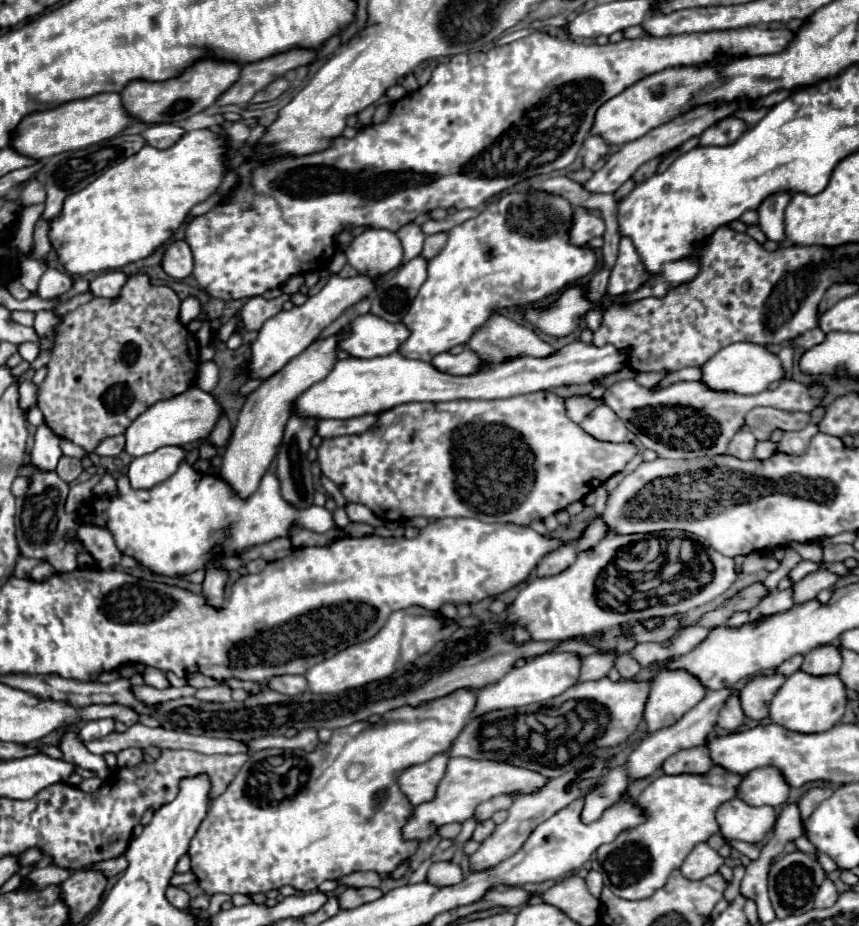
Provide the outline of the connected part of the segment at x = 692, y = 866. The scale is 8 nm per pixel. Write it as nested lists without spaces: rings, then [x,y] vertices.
[[[702,842],[702,844],[696,844],[694,850],[688,854],[684,864],[680,866],[680,872],[688,880],[702,880],[706,876],[716,874],[722,864],[724,864],[724,858],[716,850],[706,846],[706,842]]]

